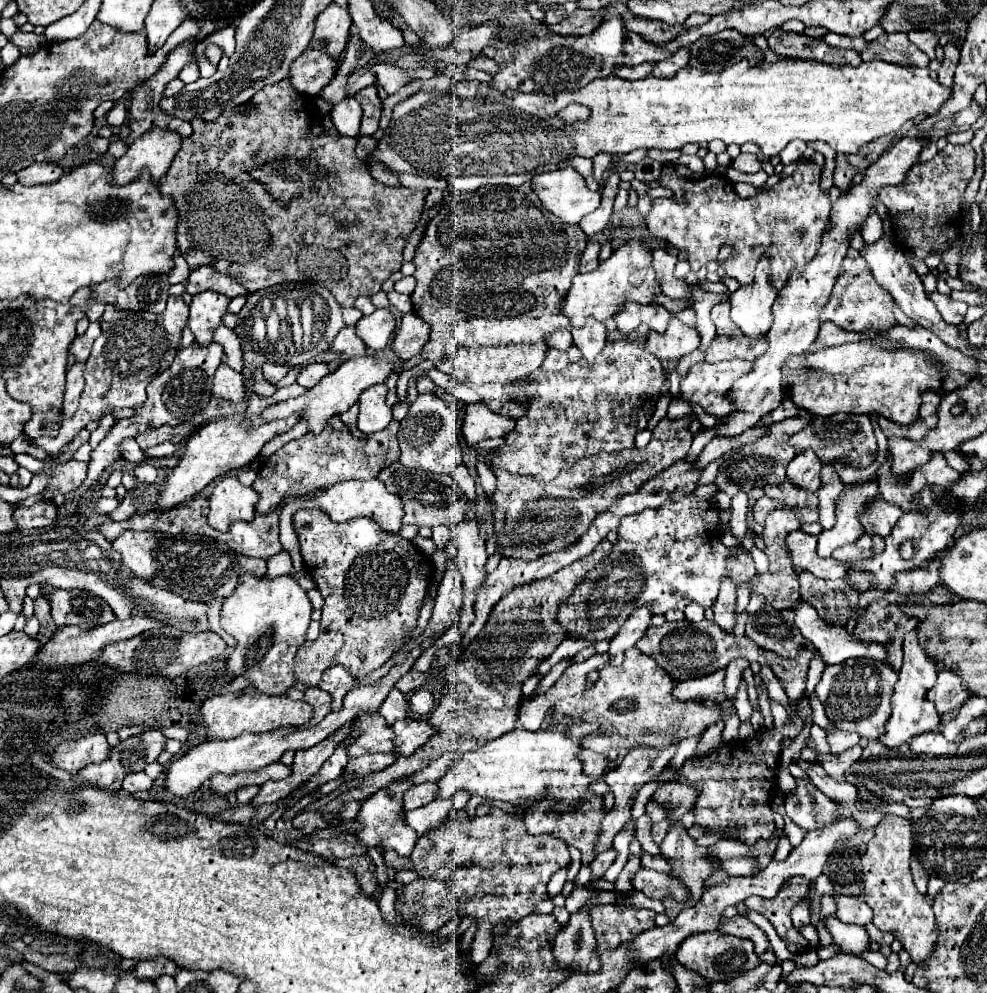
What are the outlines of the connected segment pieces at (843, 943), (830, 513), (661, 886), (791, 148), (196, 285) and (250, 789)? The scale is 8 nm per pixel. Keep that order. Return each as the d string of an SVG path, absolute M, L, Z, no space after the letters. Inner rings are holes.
M834 914L824 920L828 932L834 938L834 944L840 946L842 954L854 954L862 956L864 952L870 950L870 936L864 926L858 924L844 924L840 922Z
M824 466L822 468L822 486L818 490L818 522L822 524L822 528L832 528L836 518L834 518L834 504L840 498L840 494L844 492L844 482L840 480L838 472L834 466Z
M638 868L636 876L632 878L632 886L656 900L662 900L668 892L672 892L672 898L684 898L684 888L676 878L672 878L670 874L654 872L650 868Z
M792 140L782 152L780 152L780 160L782 160L782 164L792 164L792 162L796 162L800 156L802 156L802 152L806 150L806 144L802 142L802 140Z
M200 266L200 268L192 270L190 278L186 280L186 292L190 292L192 296L198 292L204 292L204 290L214 290L228 298L246 294L246 290L236 282L236 278L222 274L222 272L214 270L212 266Z
M246 786L246 788L240 788L240 790L236 792L238 804L250 804L258 792L260 792L260 786Z

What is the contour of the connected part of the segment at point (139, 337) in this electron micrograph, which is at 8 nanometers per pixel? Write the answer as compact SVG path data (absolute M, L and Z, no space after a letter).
M170 296L168 306L160 314L140 312L140 310L122 310L114 304L108 304L102 314L102 338L96 338L92 346L92 354L86 360L86 386L80 398L80 406L72 418L64 416L58 436L40 436L36 438L36 446L46 450L50 456L58 454L88 422L102 418L104 408L120 410L120 408L140 408L146 400L146 386L172 364L180 348L182 330L188 320L188 304L182 296Z

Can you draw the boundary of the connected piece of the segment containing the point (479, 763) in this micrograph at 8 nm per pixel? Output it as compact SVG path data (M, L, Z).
M580 724L568 730L562 730L562 726L550 726L540 732L516 728L508 734L502 734L500 738L488 740L474 750L464 752L462 760L452 762L450 770L436 780L436 798L452 798L454 792L462 788L472 796L480 796L494 804L518 804L524 798L536 796L576 800L588 792L588 786L592 782L600 780L584 776L580 760L576 758L582 736L592 734L594 730L594 724Z

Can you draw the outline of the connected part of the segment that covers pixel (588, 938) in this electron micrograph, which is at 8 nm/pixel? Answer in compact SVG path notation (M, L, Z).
M590 886L590 904L574 912L568 924L556 934L552 952L558 962L558 970L566 976L574 974L598 974L602 968L600 956L596 954L596 936L590 924L592 902L602 894L598 886Z

